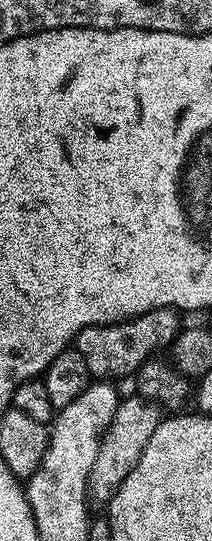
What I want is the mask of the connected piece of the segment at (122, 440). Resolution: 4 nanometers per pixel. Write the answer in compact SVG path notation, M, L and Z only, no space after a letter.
M139 396L121 397L116 405L114 416L105 428L104 435L98 448L98 456L94 456L94 468L90 468L88 477L88 492L93 499L97 498L100 504L107 504L114 496L114 492L130 476L134 464L142 456L146 444L150 444L150 436L154 436L154 428L162 420L162 412L153 402Z

